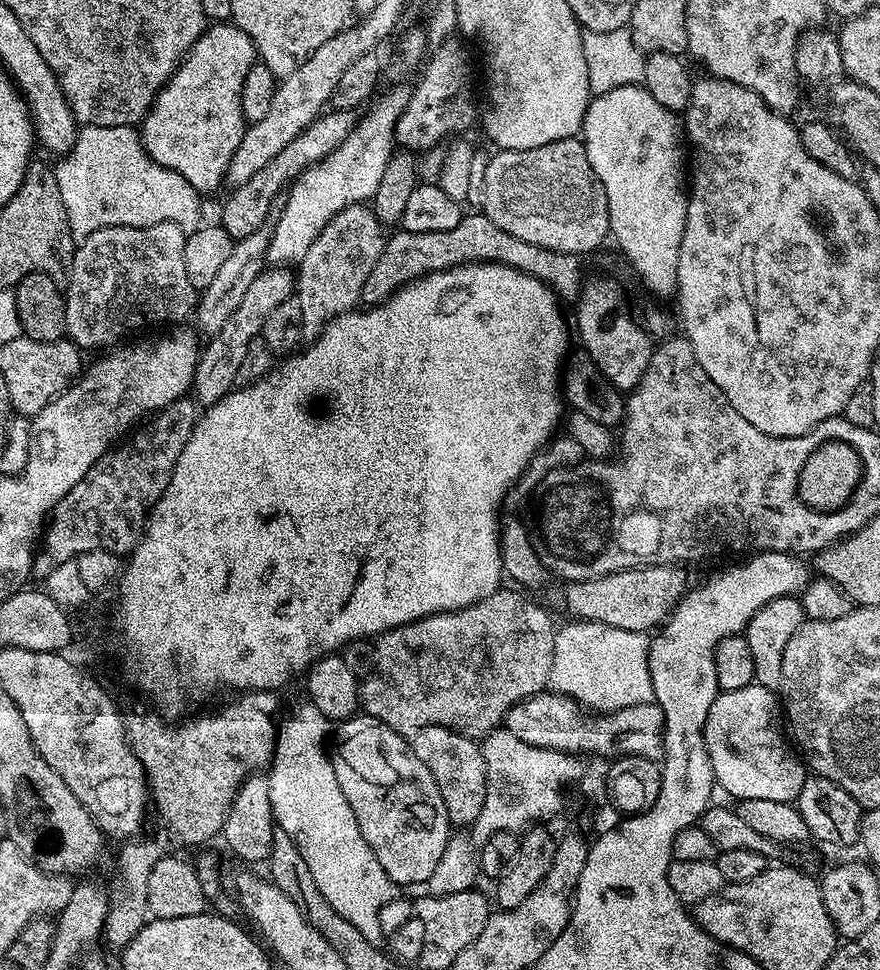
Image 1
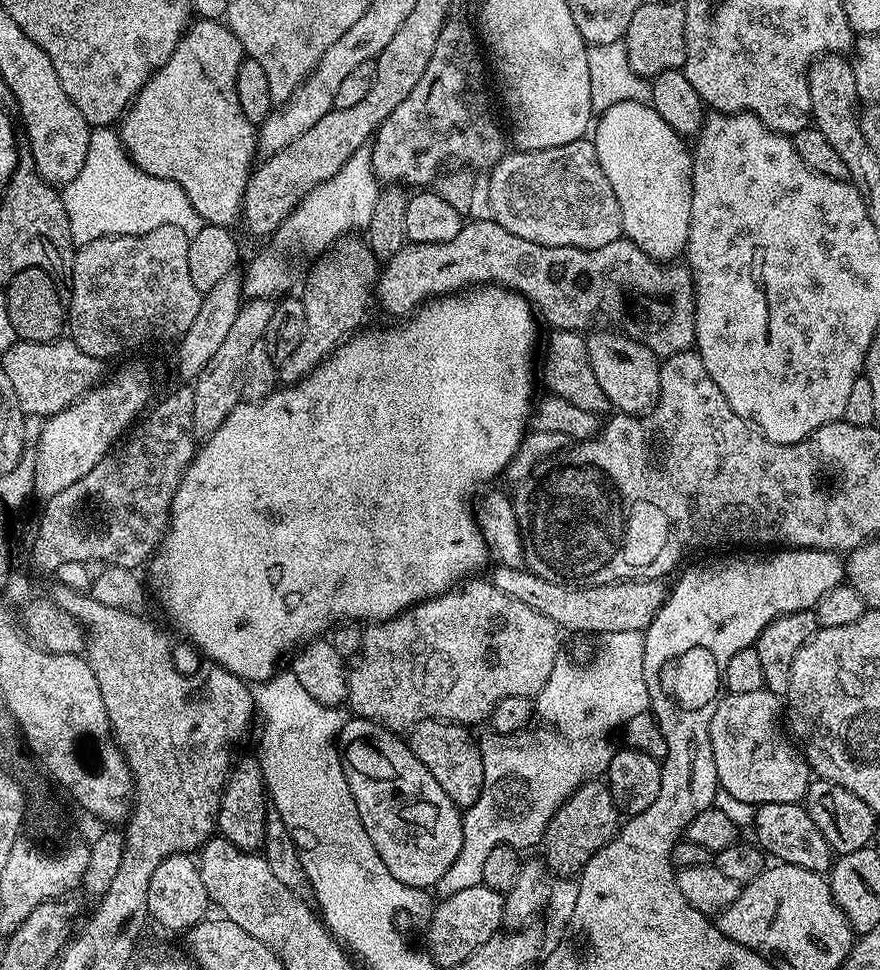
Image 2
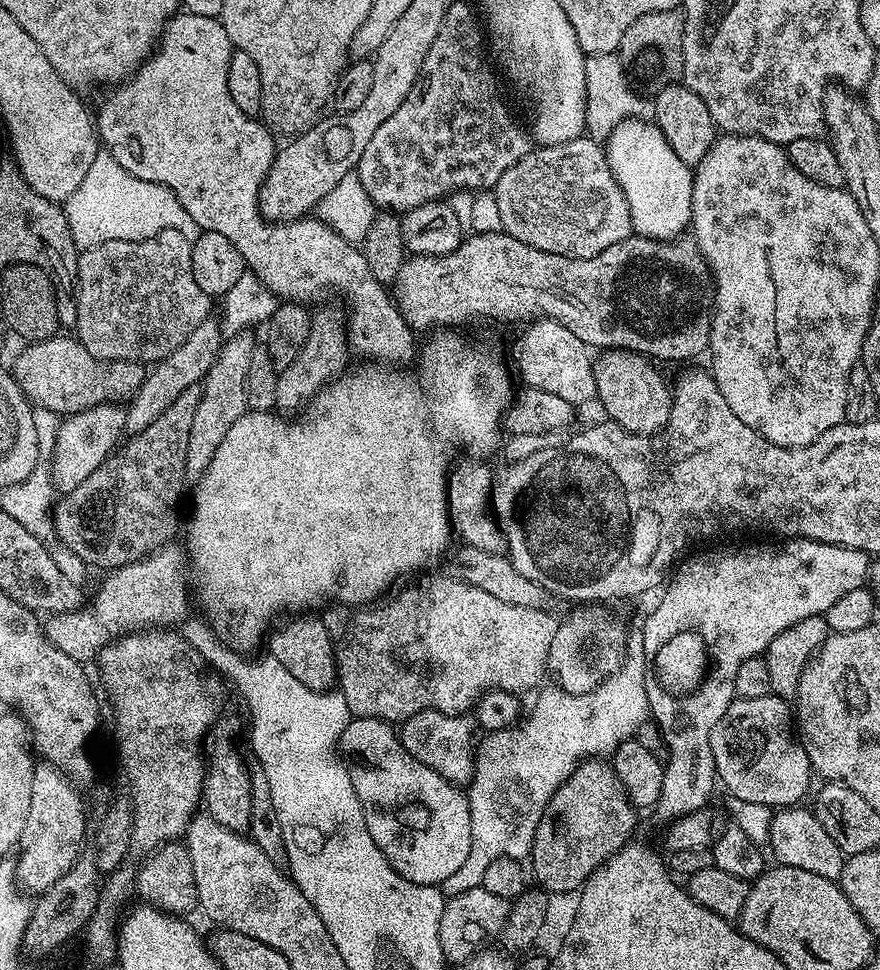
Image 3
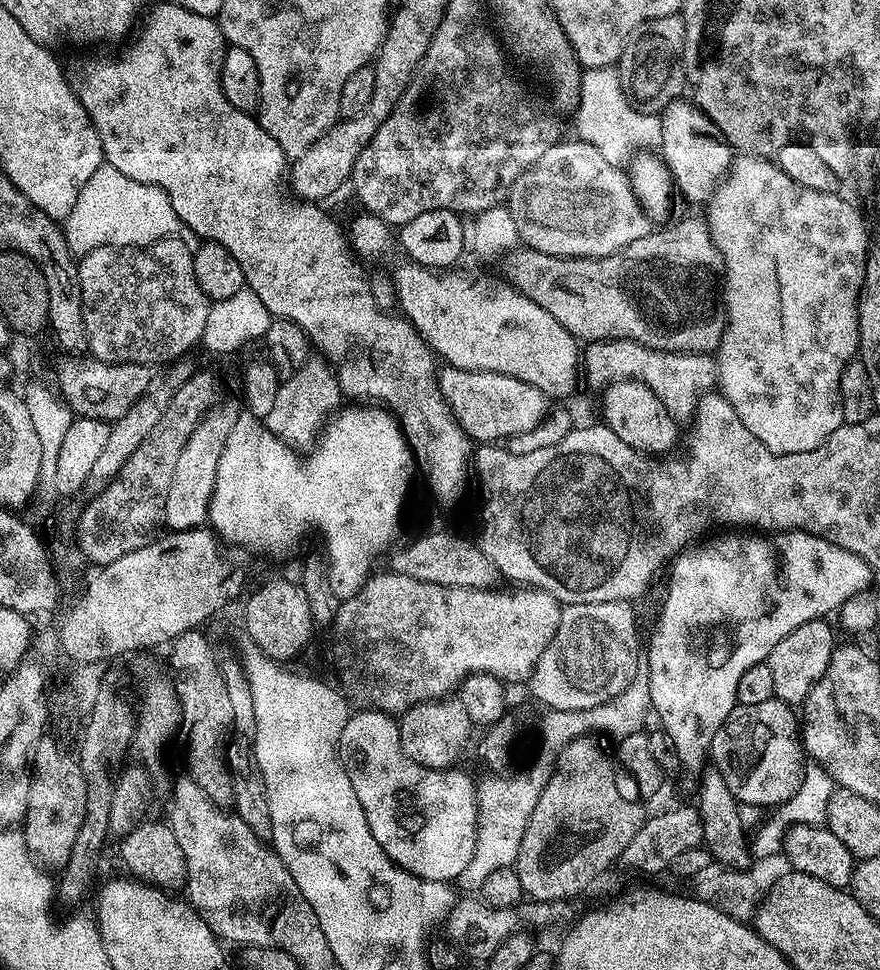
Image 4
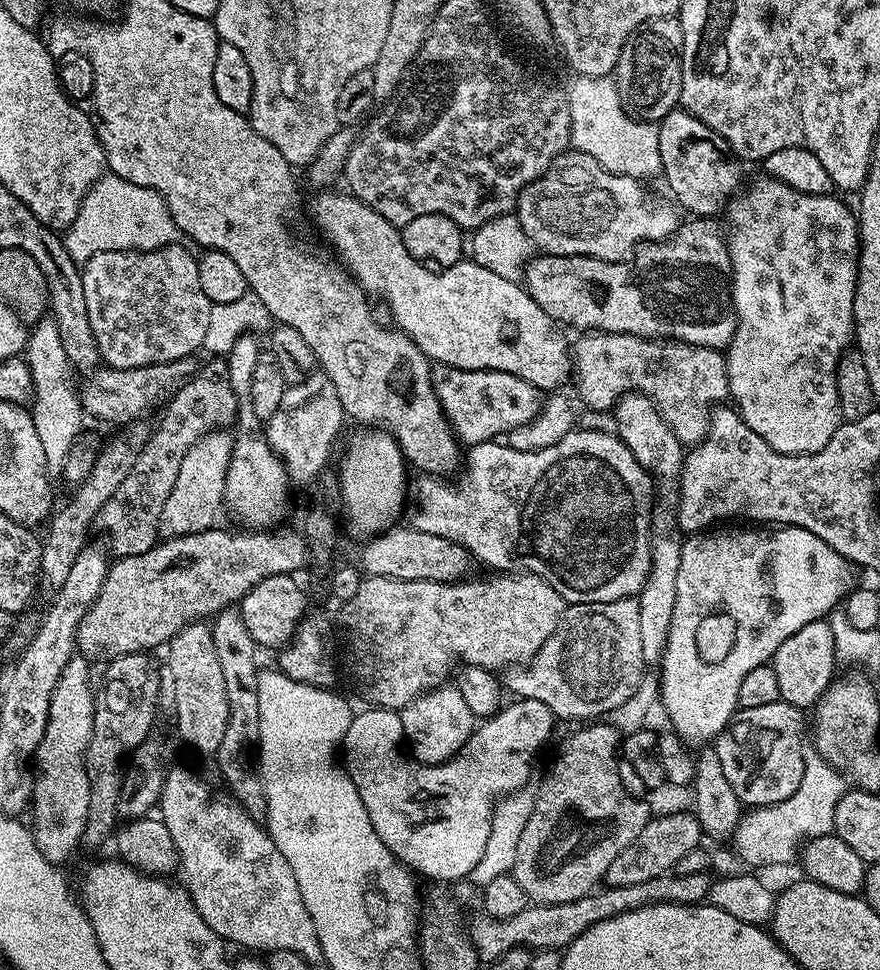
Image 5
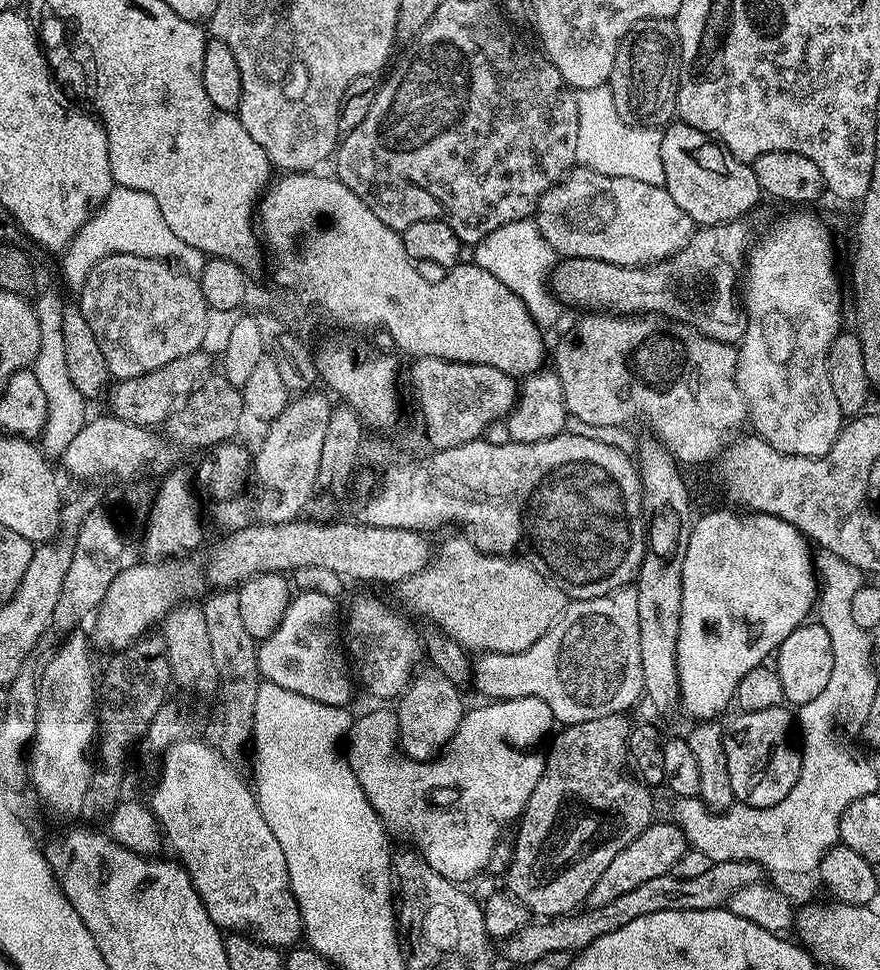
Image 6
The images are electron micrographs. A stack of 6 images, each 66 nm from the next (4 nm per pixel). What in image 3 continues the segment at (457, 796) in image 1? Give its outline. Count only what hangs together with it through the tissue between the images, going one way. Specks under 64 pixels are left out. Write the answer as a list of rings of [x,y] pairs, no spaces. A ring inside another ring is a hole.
[[[422,710],[399,725],[398,735],[404,749],[418,762],[430,766],[430,770],[452,784],[467,786],[472,783],[472,775],[476,772],[472,728],[474,729],[473,721],[467,715]]]

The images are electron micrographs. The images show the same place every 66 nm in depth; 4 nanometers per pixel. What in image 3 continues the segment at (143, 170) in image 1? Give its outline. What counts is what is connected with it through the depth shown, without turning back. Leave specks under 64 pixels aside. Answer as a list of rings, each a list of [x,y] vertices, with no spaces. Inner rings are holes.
[[[105,151],[96,155],[94,162],[90,162],[86,178],[82,178],[78,190],[70,194],[63,209],[70,234],[80,250],[93,248],[102,242],[156,238],[162,230],[178,230],[178,234],[189,238],[199,236],[202,231],[194,218],[182,210],[182,204],[178,198],[174,198],[170,189],[158,182],[134,178],[134,174],[122,170],[122,166],[114,162],[112,153]]]

